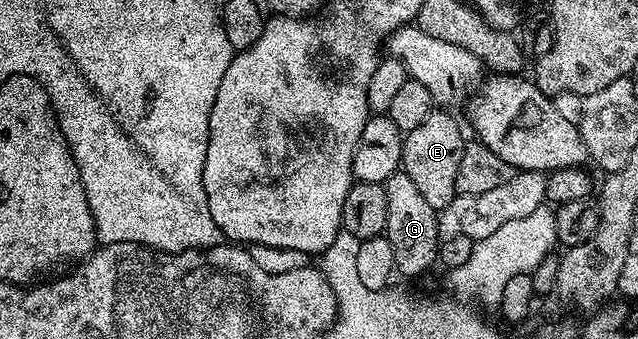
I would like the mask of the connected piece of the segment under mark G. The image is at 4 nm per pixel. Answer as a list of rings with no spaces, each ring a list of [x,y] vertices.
[[[397,171],[387,179],[383,185],[385,202],[389,206],[386,238],[392,244],[395,272],[400,276],[419,276],[431,267],[436,267],[439,258],[438,230],[439,212],[429,202],[425,202],[423,195],[417,191],[417,185],[409,174]]]

